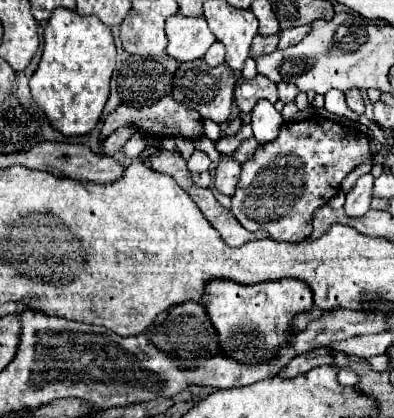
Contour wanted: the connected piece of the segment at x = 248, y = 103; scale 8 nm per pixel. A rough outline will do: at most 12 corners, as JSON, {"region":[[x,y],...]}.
{"region":[[238,74],[234,98],[248,114],[262,98],[274,104],[278,90],[260,76],[244,80]]}

